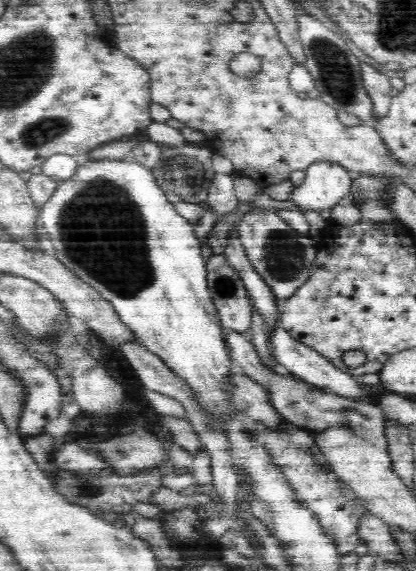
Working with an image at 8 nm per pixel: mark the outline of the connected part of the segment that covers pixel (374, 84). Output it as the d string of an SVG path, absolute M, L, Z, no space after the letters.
M361 64L362 82L370 99L370 117L373 121L388 116L392 102L390 78L370 64Z

